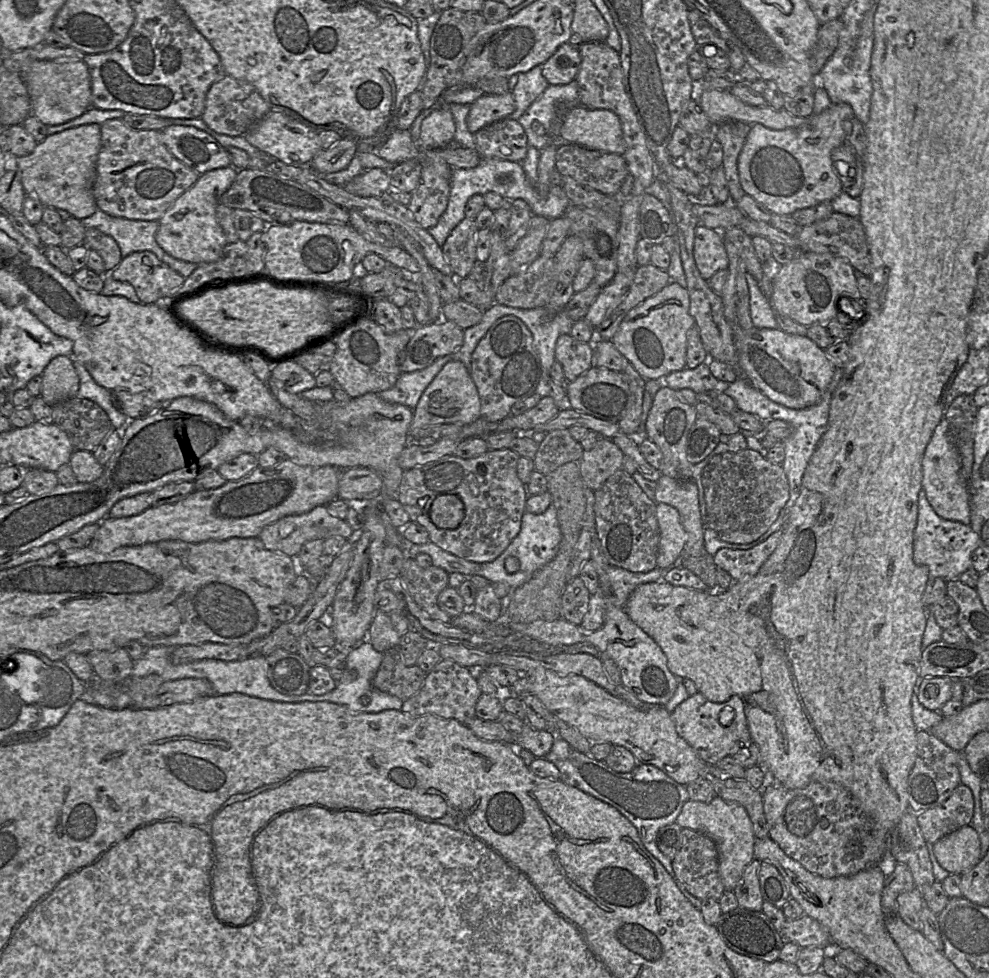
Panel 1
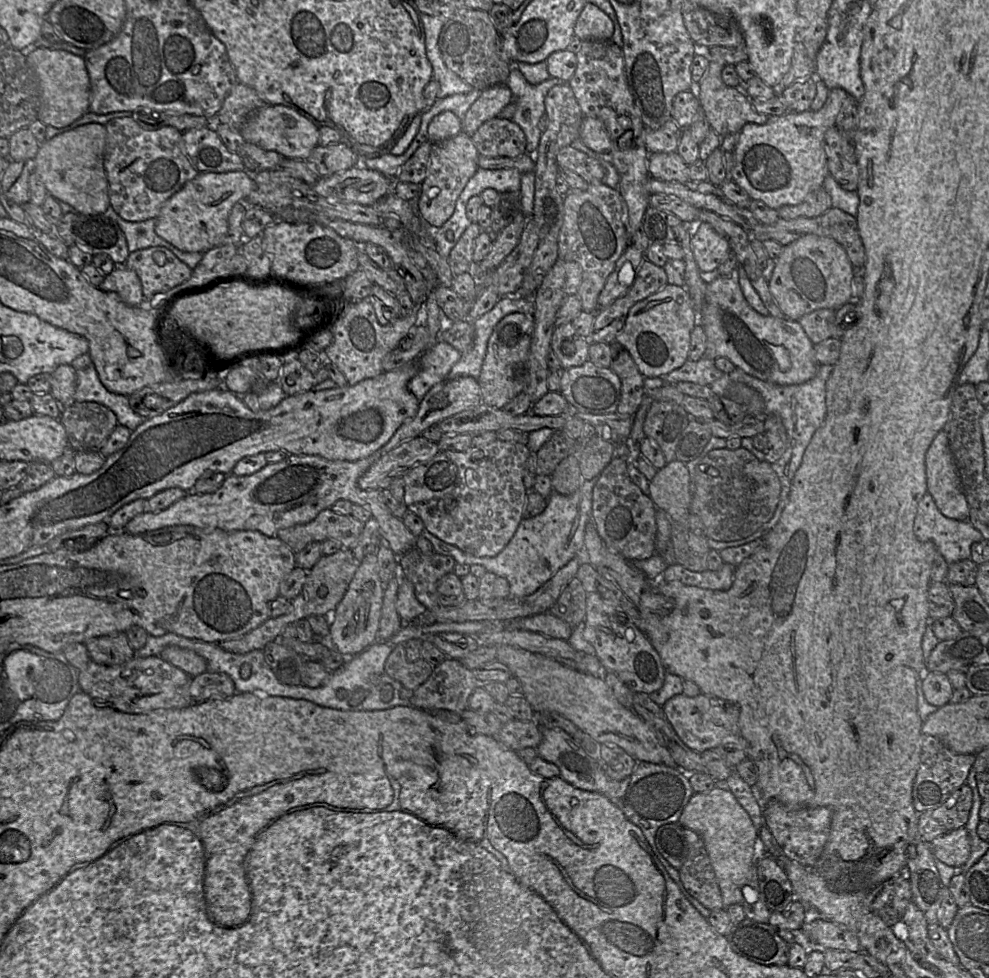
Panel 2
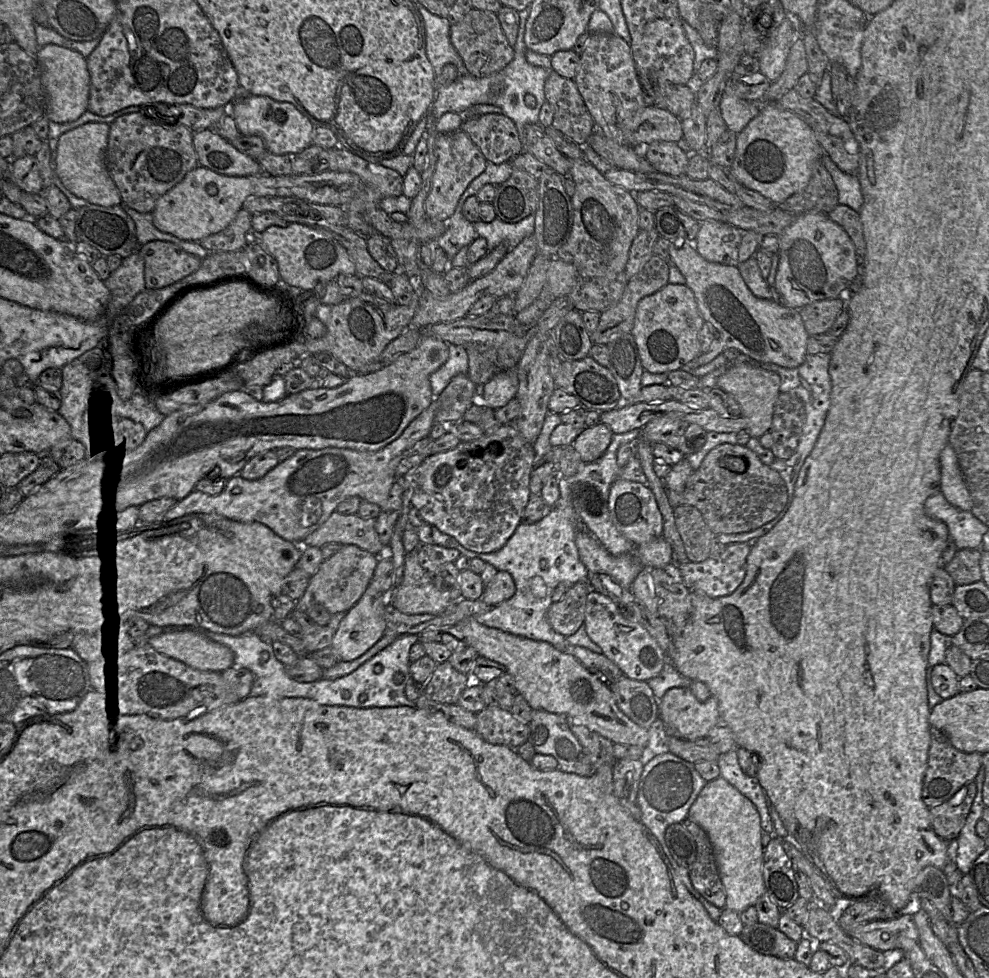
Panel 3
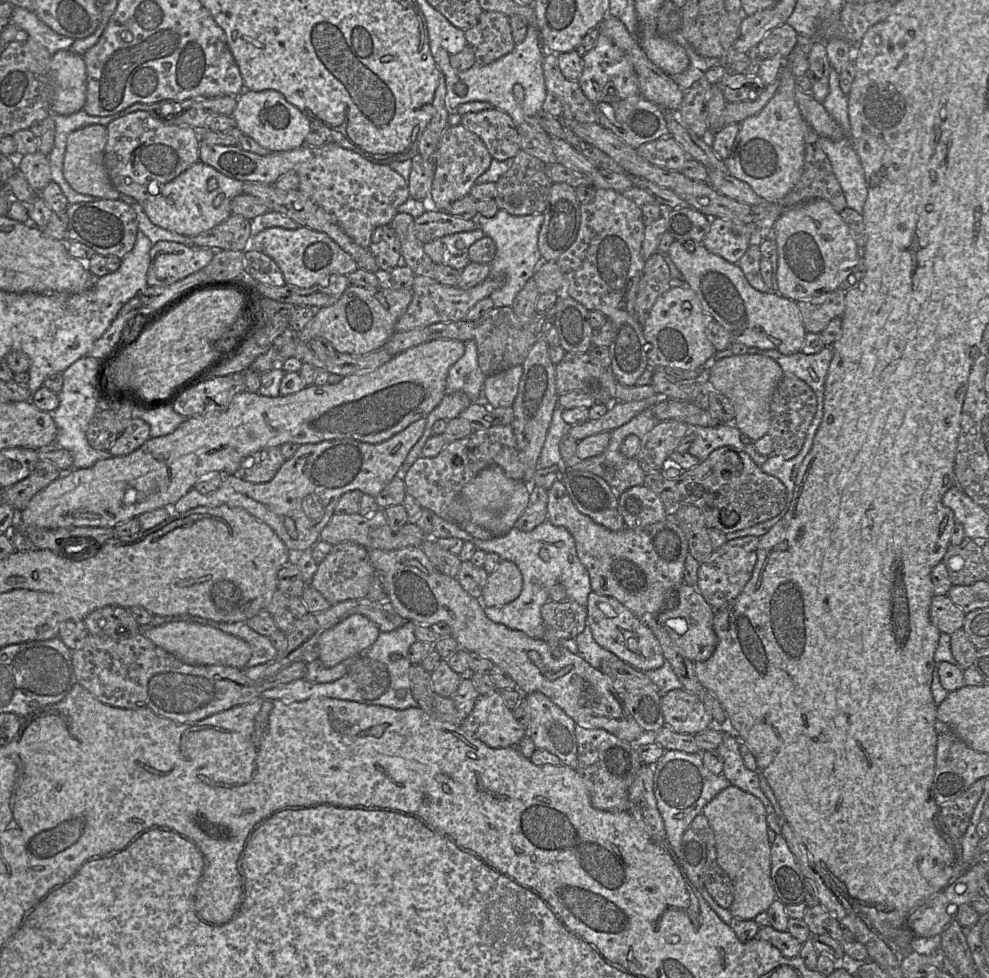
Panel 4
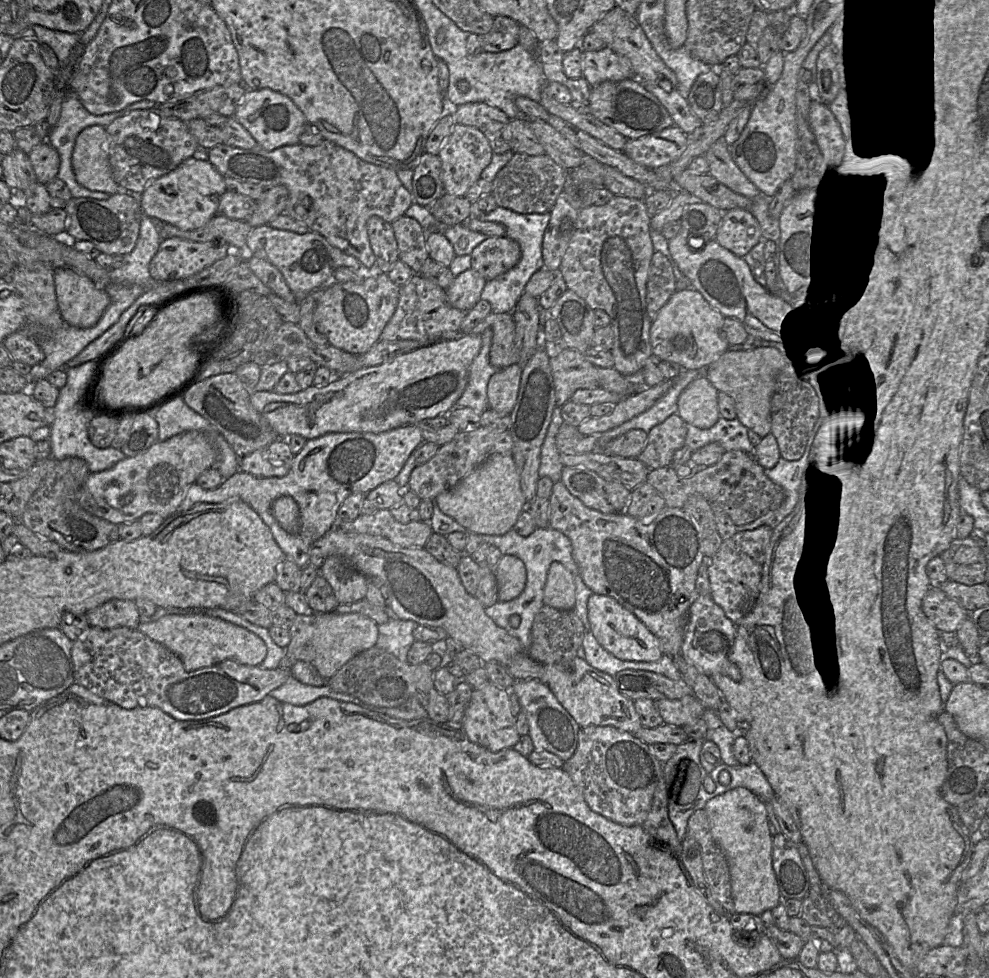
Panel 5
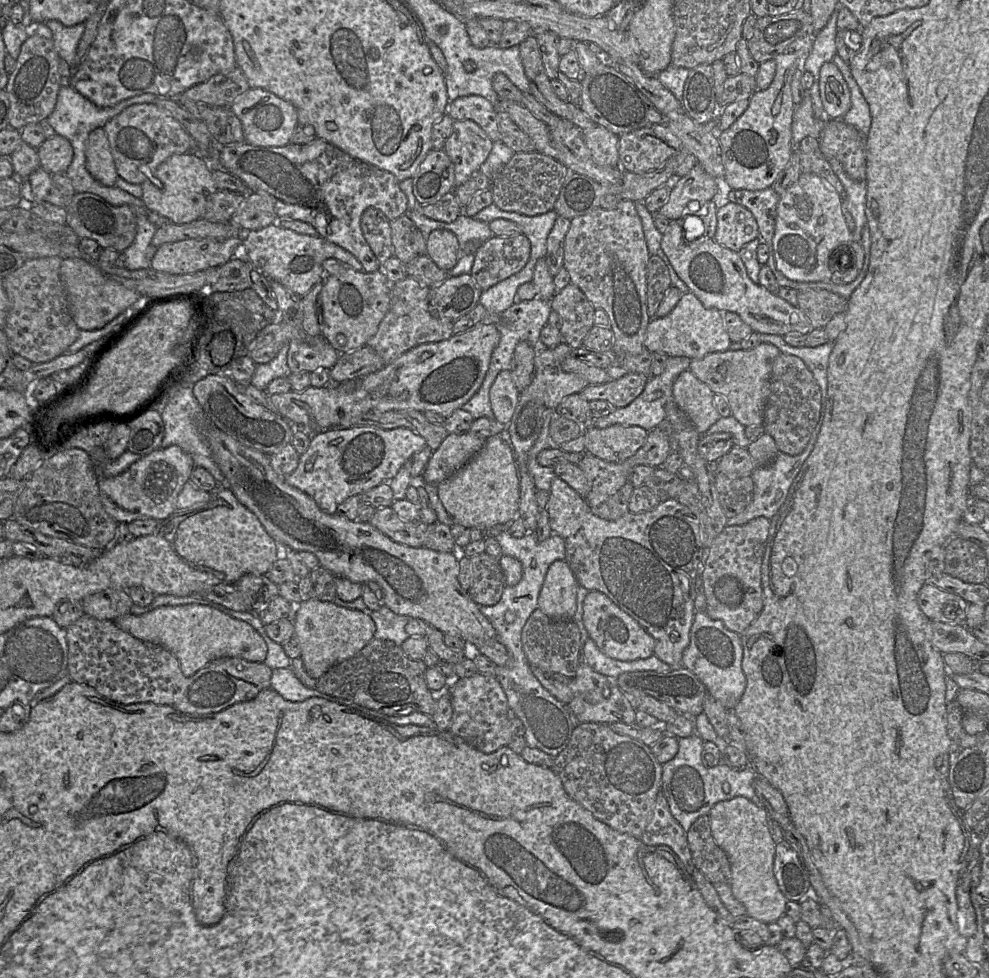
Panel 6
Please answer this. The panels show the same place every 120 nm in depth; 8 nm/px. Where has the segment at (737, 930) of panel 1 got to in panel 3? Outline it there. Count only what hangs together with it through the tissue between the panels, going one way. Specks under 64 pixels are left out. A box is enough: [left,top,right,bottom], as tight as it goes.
[738,922,797,959]

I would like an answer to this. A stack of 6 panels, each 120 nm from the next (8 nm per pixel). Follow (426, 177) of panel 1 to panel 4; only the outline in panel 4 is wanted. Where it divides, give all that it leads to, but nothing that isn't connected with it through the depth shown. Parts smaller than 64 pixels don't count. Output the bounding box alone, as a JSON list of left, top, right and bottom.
[429,123,492,211]

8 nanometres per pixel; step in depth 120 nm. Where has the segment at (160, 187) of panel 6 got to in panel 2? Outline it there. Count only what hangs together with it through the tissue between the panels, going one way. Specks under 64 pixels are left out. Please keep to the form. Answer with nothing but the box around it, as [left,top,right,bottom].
[155,166,392,253]

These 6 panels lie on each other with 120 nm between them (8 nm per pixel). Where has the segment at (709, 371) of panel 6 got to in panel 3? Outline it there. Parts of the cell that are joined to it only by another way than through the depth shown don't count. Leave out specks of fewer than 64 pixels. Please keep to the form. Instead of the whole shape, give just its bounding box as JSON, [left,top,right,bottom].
[716,363,780,438]

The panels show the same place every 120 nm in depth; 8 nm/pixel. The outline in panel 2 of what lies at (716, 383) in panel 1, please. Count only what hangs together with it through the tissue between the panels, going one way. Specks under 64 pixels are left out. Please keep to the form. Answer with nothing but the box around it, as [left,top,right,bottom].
[663,358,725,386]

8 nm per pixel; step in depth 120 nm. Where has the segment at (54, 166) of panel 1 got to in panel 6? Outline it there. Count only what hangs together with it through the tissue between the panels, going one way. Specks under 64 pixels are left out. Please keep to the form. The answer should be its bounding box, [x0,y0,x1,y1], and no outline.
[85,128,118,186]

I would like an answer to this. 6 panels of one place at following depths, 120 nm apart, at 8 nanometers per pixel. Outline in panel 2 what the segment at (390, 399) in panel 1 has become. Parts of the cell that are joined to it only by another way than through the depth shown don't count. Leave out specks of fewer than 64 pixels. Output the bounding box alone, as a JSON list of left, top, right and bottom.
[408,341,462,402]

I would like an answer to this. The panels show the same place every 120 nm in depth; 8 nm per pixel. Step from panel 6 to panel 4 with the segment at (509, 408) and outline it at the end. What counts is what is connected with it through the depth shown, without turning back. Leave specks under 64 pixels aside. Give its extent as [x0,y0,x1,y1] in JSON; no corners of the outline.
[477,365,522,408]

